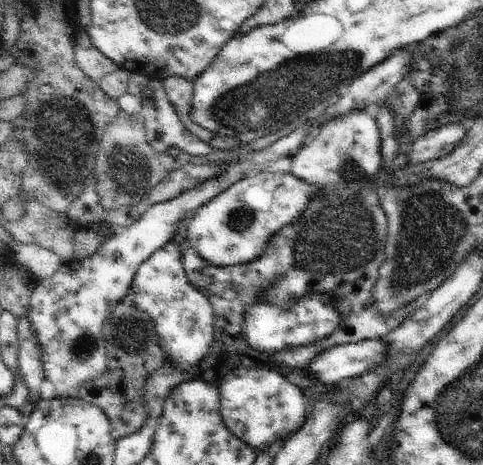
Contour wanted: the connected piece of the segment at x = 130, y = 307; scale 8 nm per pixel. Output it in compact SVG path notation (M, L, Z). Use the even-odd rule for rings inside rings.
M126 300L119 302L111 315L104 321L101 331L105 341L107 355L107 372L96 379L85 381L77 391L79 398L101 408L111 423L111 437L117 442L143 427L147 413L143 407L145 381L155 369L166 363L167 353L157 344L155 323L149 315L139 311L135 305Z

